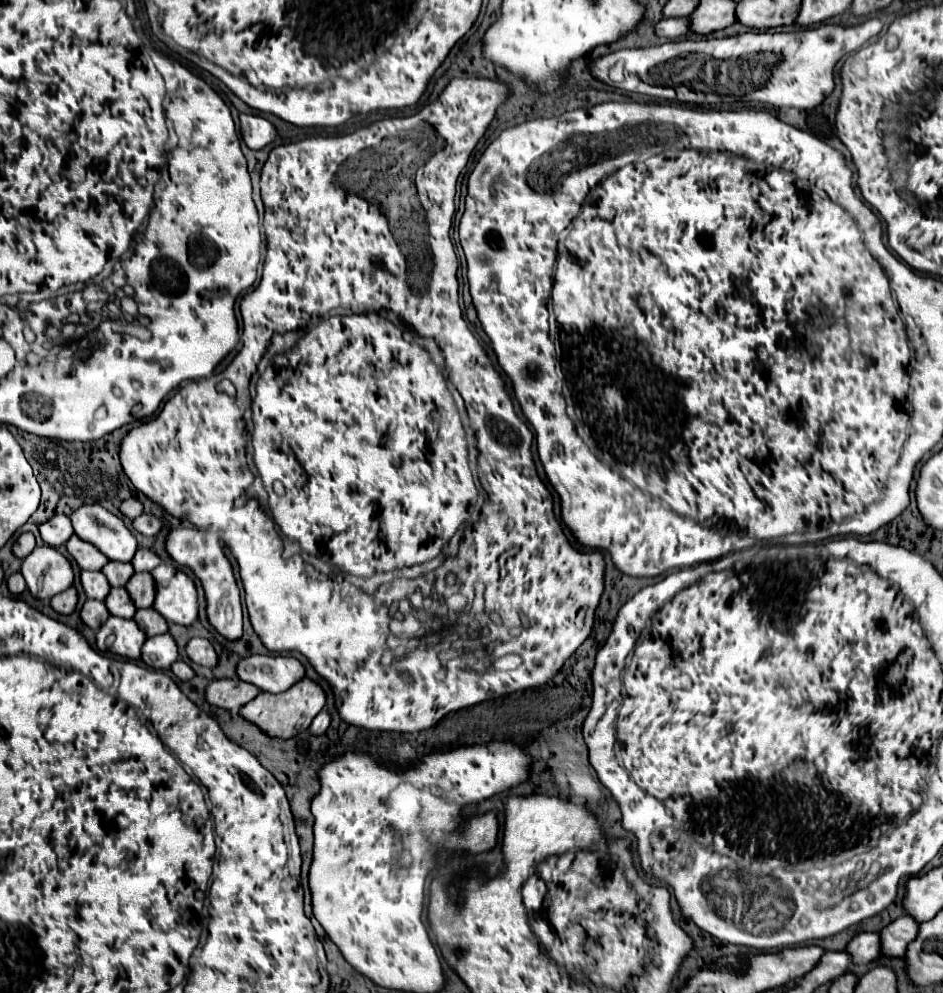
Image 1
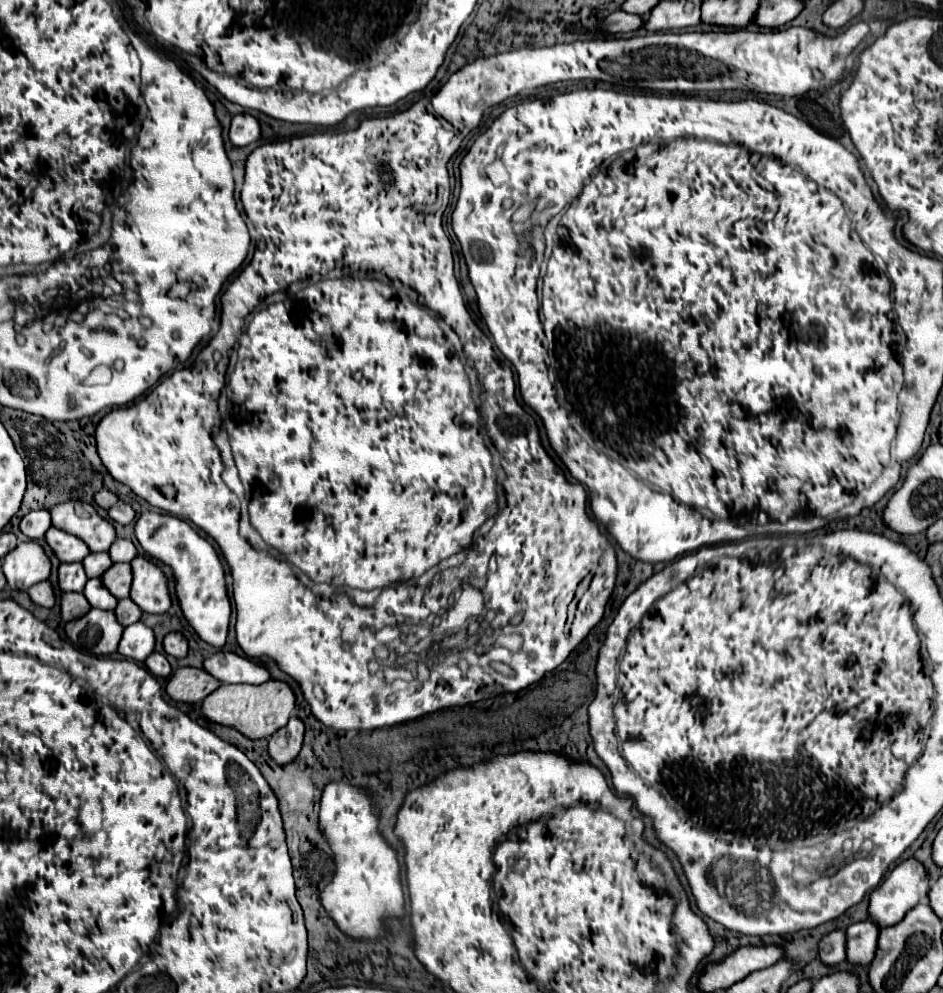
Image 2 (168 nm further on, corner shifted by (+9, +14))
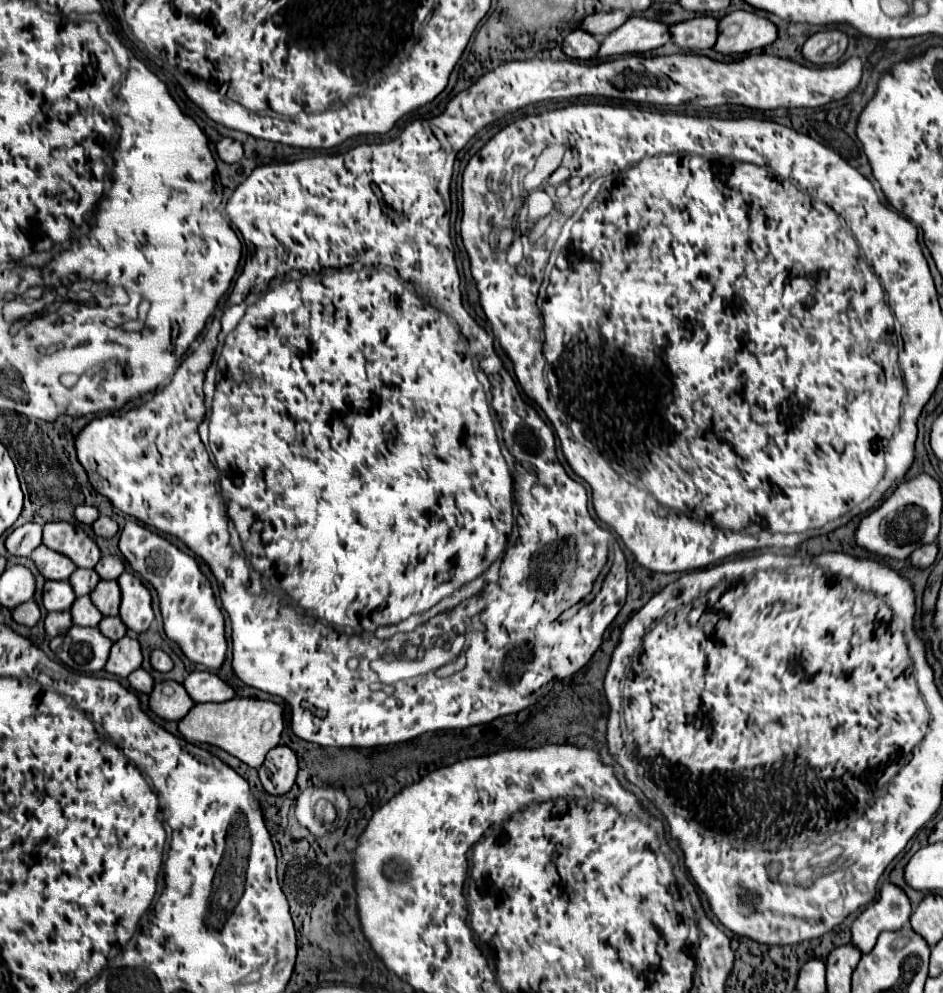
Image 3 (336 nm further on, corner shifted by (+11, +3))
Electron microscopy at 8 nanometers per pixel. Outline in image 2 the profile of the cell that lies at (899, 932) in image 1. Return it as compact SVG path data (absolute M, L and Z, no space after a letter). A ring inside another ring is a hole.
M858 922L846 928L846 960L856 966L868 966L874 958L880 928L872 922Z

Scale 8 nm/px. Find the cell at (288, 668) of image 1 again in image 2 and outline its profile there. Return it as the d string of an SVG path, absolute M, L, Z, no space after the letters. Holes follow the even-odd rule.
M222 650L204 660L202 668L222 684L264 684L270 680L270 674L264 666Z

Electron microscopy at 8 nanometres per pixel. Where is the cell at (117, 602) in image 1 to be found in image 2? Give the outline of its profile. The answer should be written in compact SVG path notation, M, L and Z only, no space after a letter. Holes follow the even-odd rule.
M92 578L86 582L86 588L84 592L86 594L86 600L92 608L100 608L100 610L114 610L118 600L114 596L110 596L110 592L102 586L100 578Z

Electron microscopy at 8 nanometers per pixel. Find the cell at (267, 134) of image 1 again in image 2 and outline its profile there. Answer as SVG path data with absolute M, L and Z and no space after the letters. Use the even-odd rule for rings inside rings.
M238 114L238 116L234 116L228 136L230 136L230 142L234 146L248 146L250 142L258 140L258 136L260 136L258 120L252 118L250 114Z

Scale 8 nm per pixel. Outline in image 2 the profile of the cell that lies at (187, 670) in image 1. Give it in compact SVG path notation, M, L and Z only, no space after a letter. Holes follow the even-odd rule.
M152 652L152 654L144 660L144 666L146 666L146 670L148 670L152 676L168 678L170 672L172 672L166 656L164 656L164 654L158 654L158 652Z

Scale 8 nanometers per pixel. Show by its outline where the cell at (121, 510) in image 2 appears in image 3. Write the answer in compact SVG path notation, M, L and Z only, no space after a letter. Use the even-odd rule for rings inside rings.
M100 517L100 519L92 525L92 529L94 529L96 535L100 535L100 537L104 537L104 539L110 539L110 537L114 537L114 535L118 533L118 523L116 523L114 519L110 519L110 517Z

